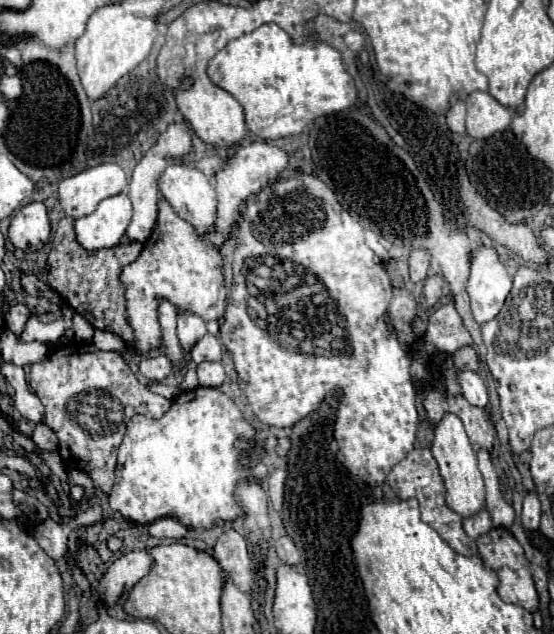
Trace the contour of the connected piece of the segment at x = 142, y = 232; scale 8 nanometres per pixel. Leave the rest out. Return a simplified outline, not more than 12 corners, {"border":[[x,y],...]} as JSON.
{"border":[[188,121],[170,123],[132,173],[134,217],[126,235],[154,231],[158,179],[192,151]]}

